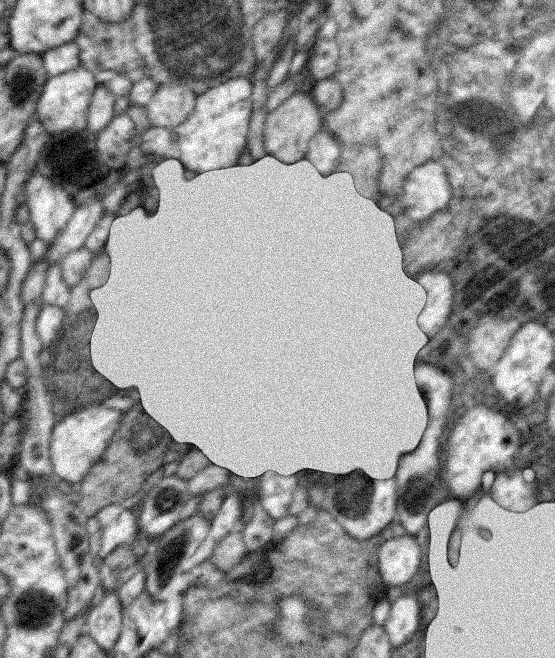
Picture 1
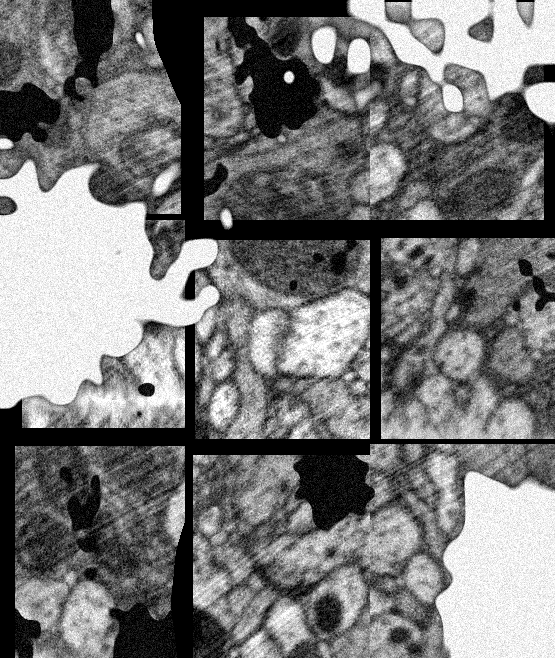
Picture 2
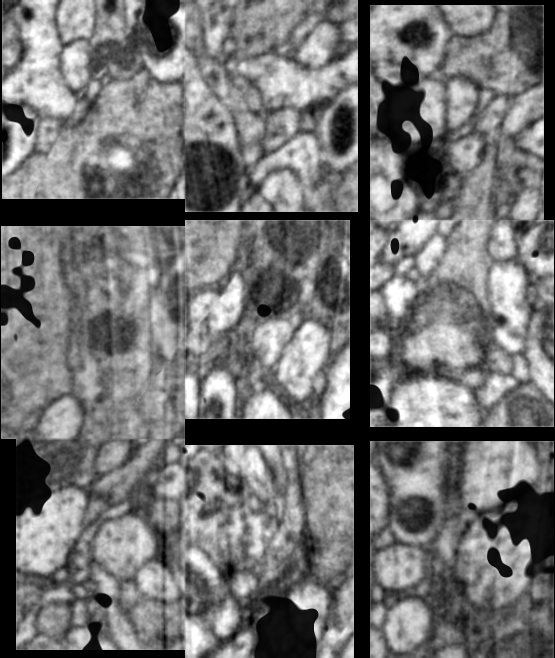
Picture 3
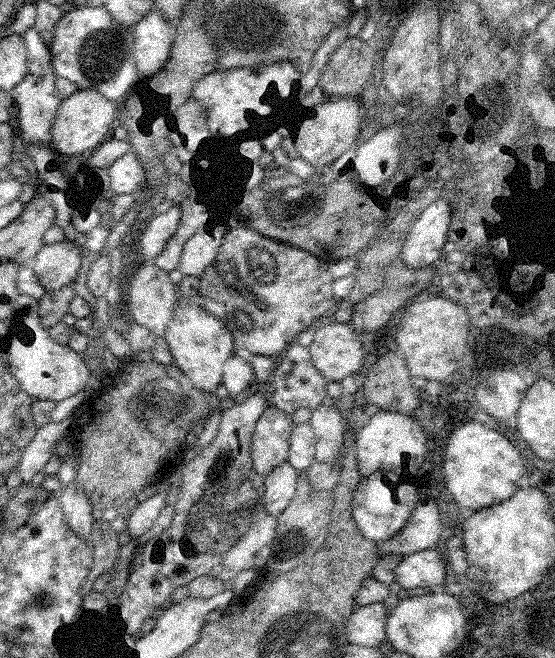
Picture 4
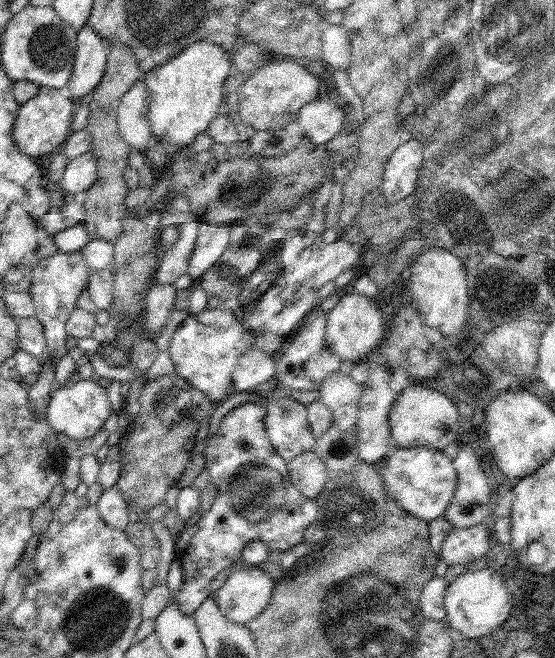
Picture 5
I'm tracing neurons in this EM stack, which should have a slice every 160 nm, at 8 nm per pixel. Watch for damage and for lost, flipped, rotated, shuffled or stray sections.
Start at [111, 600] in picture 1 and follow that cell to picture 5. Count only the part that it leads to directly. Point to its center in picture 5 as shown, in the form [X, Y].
[179, 635]

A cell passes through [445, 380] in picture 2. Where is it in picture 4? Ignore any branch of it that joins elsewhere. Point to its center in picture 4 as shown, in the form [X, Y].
[329, 424]

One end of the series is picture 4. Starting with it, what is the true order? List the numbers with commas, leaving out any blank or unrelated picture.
4, 5, 2, 3, 1

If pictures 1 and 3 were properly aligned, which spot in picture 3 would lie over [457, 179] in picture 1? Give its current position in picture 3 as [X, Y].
[92, 410]

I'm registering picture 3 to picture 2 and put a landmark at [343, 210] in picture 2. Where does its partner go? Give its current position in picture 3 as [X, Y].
[173, 174]

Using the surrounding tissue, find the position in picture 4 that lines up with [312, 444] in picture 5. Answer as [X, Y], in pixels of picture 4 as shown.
[292, 462]

